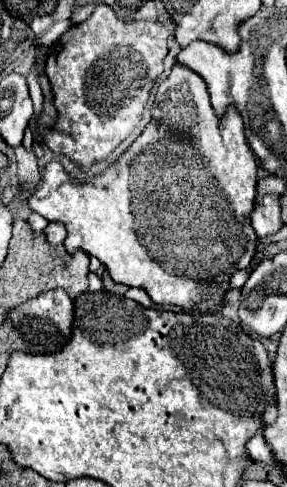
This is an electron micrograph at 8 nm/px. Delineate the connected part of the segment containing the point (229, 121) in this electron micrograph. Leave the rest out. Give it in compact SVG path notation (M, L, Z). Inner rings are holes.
M175 64L155 92L151 122L137 140L99 176L85 182L69 180L77 178L59 160L51 160L41 168L41 178L27 198L33 212L67 228L67 252L81 248L97 256L115 282L145 288L157 306L179 306L189 314L223 310L231 276L247 268L255 256L257 236L251 228L251 212L257 194L257 162L245 140L239 112L229 108L225 118L219 120L211 108L205 80L199 74Z

